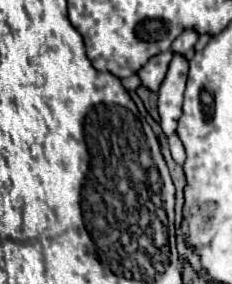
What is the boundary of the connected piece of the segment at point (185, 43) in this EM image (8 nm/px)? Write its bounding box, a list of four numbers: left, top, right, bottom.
[171,30,197,54]

